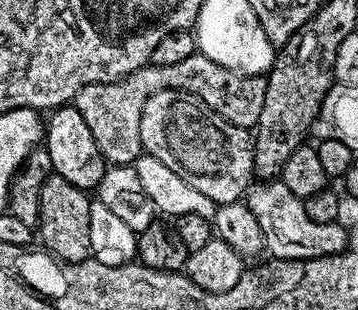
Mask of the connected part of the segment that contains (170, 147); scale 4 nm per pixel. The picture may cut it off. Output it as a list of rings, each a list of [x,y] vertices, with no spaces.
[[[155,88],[150,98],[142,104],[140,139],[143,150],[149,156],[160,159],[164,167],[176,171],[176,175],[180,175],[184,183],[192,183],[192,187],[196,187],[200,195],[208,195],[208,199],[212,199],[215,206],[241,202],[255,180],[254,142],[251,134],[241,129],[239,125],[225,121],[215,109],[205,105],[195,93],[181,89]]]

